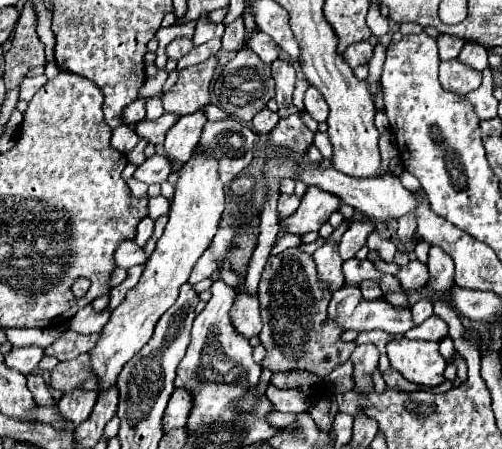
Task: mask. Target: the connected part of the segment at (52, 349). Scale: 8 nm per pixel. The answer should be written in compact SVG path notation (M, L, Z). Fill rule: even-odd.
M68 329L58 341L54 341L50 347L46 347L44 353L54 355L58 361L70 361L70 359L76 359L80 353L92 351L98 339L100 339L100 333L80 335L80 333L74 333Z

